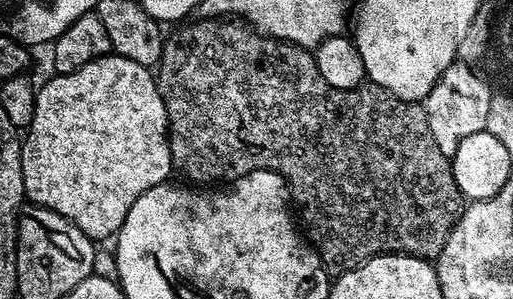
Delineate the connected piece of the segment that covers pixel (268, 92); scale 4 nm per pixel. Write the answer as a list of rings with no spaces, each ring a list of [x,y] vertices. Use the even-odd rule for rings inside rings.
[[[240,19],[200,20],[190,20],[174,28],[177,30],[165,37],[161,62],[155,66],[157,86],[169,116],[169,150],[173,156],[174,170],[185,176],[182,178],[193,183],[200,183],[205,187],[212,186],[214,183],[237,181],[243,175],[260,169],[278,173],[289,182],[289,196],[299,214],[300,224],[330,274],[340,275],[351,271],[367,259],[378,257],[380,253],[405,253],[408,257],[437,258],[443,251],[449,233],[461,217],[463,198],[455,183],[451,157],[443,154],[436,146],[435,138],[428,126],[424,104],[399,99],[383,87],[372,83],[362,83],[353,89],[331,87],[331,83],[327,83],[323,75],[319,75],[316,56],[310,50],[304,49],[302,45],[292,45],[290,41],[279,41],[276,37],[267,37]]]

